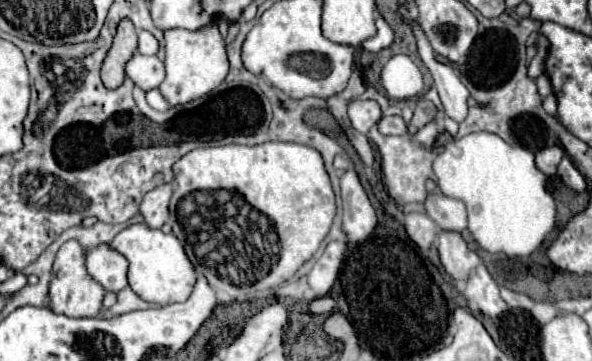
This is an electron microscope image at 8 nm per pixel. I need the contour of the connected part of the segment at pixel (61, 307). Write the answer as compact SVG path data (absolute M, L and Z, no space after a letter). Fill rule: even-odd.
M66 241L54 259L54 277L50 283L50 309L68 317L98 317L100 309L102 309L102 299L104 299L104 287L94 281L88 271L86 271L86 263L84 263L84 249L78 241Z

